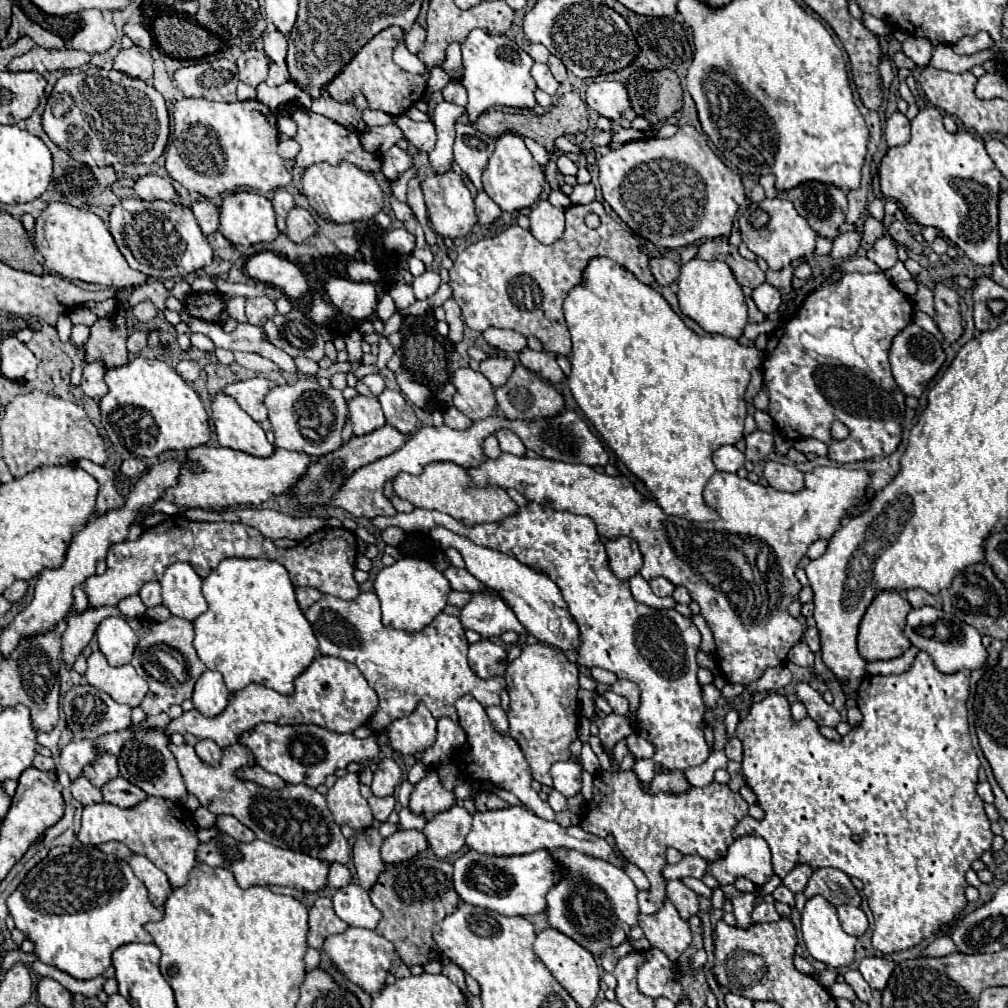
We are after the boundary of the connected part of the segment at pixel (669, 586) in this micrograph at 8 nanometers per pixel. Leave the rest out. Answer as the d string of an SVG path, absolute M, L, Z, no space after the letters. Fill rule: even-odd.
M657 577L657 579L651 579L651 581L649 581L649 585L651 585L653 593L655 593L655 595L659 595L659 597L667 597L667 595L673 595L673 589L675 589L675 585L673 585L669 579L665 579L665 577Z

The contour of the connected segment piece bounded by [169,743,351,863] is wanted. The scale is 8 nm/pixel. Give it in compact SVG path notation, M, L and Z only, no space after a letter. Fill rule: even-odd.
M171 743L169 749L173 751L179 763L179 771L185 779L187 791L193 793L199 799L199 803L205 805L211 813L233 815L245 827L249 827L257 835L257 839L267 841L275 847L301 851L329 863L349 861L349 853L351 853L349 841L343 837L339 825L335 823L331 811L327 809L325 797L319 795L313 787L303 785L303 783L301 785L287 783L281 791L269 791L267 787L261 787L259 783L253 783L253 781L245 781L237 775L241 767L257 765L249 747L241 743L225 747L221 763L217 767L209 767L207 763L201 763L201 757L187 743L181 747L175 747Z

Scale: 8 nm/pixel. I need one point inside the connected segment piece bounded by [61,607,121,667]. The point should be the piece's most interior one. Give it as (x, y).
(80, 629)

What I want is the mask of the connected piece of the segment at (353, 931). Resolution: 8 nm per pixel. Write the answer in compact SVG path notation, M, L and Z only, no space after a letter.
M349 927L345 933L327 937L323 949L329 953L329 957L339 967L339 971L343 971L355 985L359 985L367 993L375 993L385 985L385 977L395 957L395 949L391 941L377 935L375 931L357 929L357 927Z

